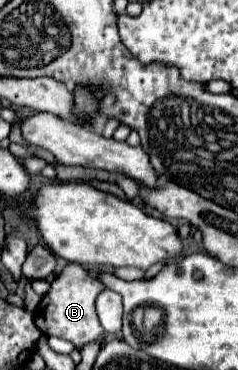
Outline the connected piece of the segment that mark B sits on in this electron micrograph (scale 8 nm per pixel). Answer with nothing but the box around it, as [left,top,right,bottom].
[35,264,105,348]

